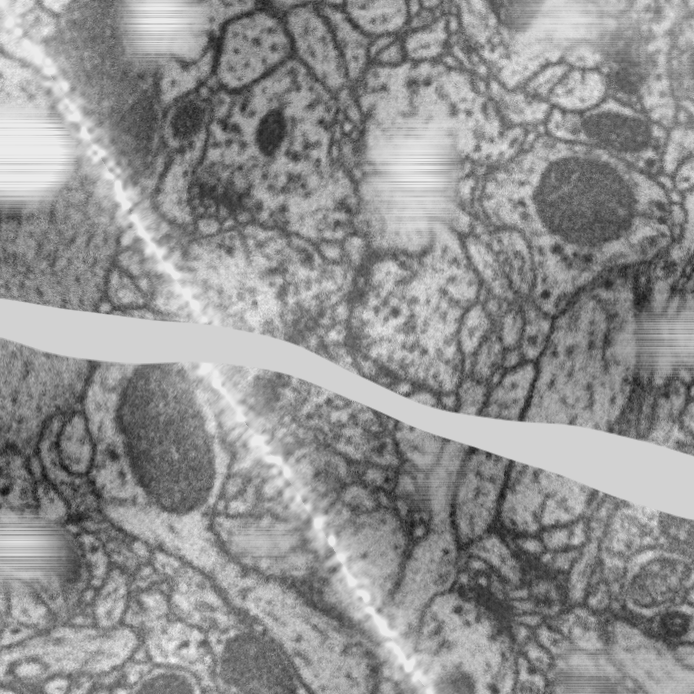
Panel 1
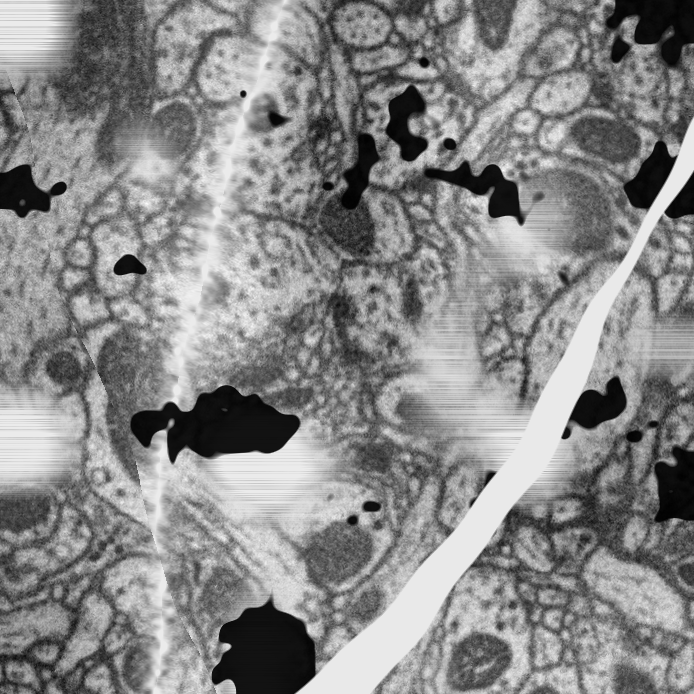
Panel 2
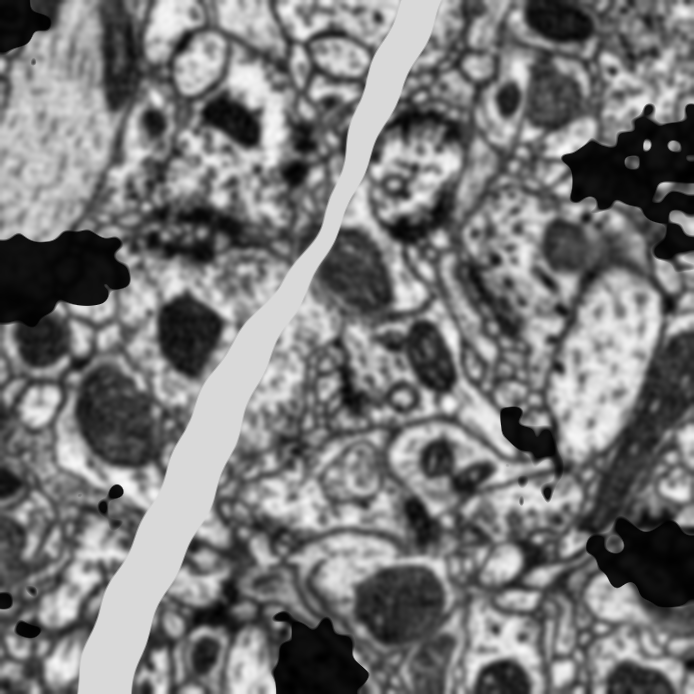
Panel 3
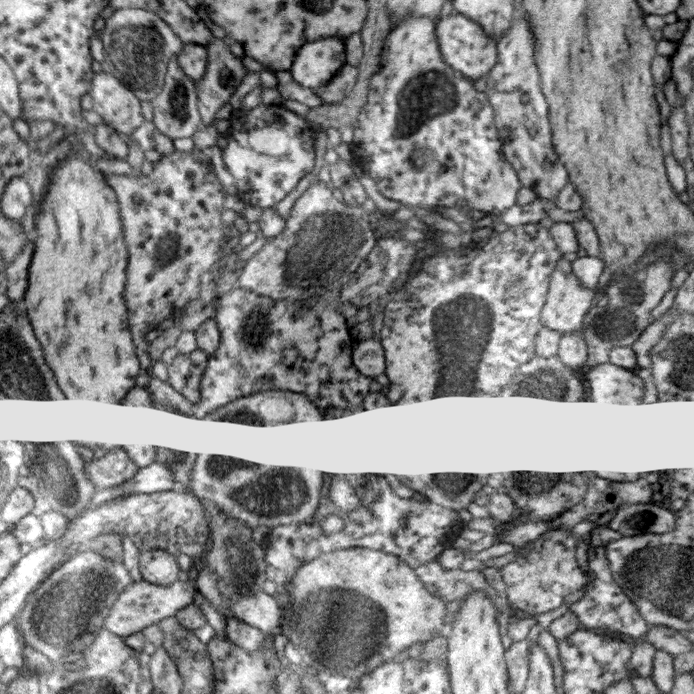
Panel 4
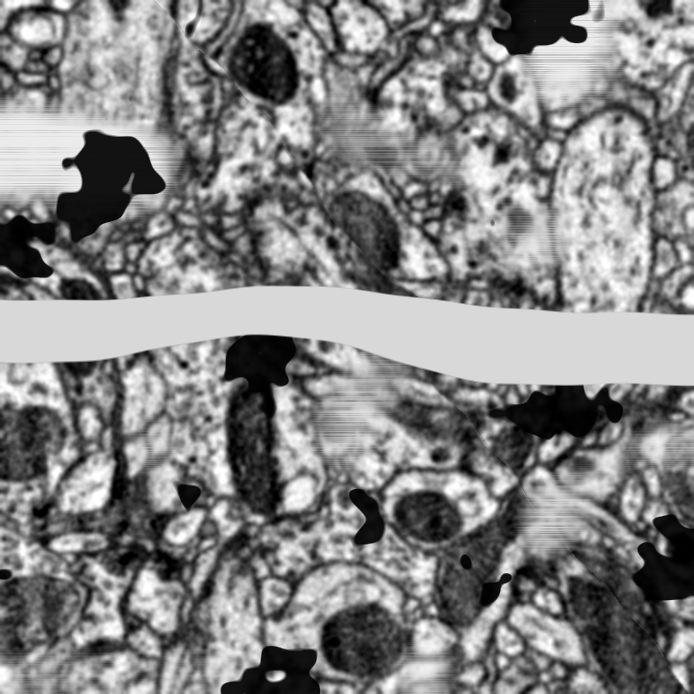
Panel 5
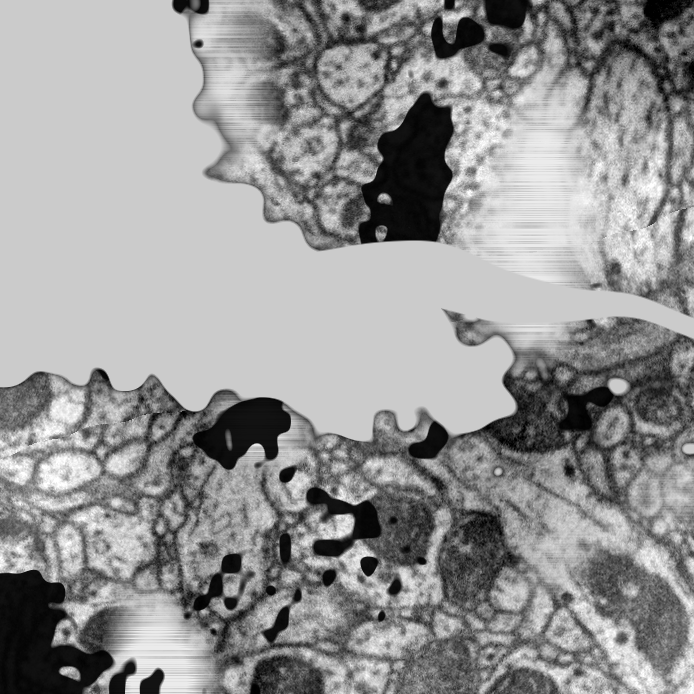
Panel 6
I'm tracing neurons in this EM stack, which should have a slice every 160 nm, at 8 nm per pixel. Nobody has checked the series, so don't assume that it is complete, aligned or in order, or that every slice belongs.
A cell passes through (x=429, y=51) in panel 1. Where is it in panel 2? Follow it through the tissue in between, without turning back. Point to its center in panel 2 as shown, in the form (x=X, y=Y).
(x=363, y=62)

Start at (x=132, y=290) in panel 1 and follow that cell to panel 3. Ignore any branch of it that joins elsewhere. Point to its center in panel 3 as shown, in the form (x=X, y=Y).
(x=83, y=336)

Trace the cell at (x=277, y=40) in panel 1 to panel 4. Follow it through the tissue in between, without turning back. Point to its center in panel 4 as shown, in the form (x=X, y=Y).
(x=463, y=47)

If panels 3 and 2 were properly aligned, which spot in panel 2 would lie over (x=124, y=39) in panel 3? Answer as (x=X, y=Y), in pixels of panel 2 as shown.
(x=138, y=33)

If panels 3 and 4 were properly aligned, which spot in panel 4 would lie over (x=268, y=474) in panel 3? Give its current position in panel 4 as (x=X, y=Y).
(x=429, y=500)

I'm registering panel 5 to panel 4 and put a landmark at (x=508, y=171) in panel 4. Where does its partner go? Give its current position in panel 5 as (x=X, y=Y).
(x=200, y=180)

